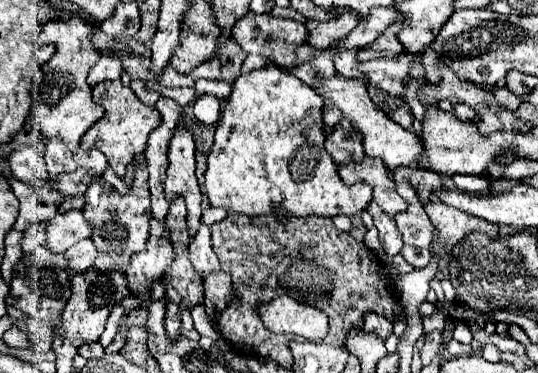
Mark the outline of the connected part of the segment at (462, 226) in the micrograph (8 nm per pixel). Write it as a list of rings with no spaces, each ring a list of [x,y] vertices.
[[[424,202],[424,210],[428,212],[436,228],[436,238],[446,254],[450,254],[452,248],[472,232],[488,234],[492,240],[500,238],[498,224],[490,224],[488,220],[480,220],[476,216],[464,214],[444,202]]]

